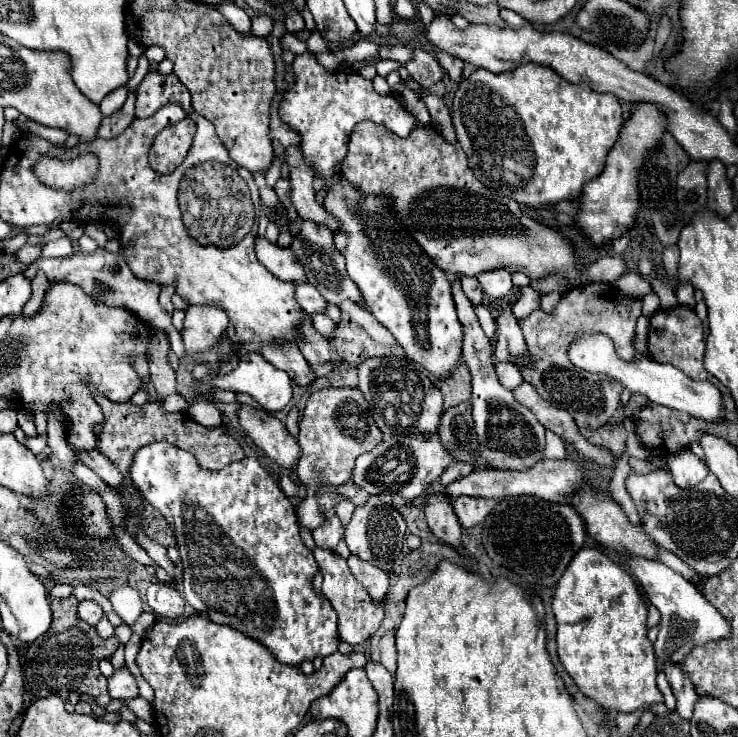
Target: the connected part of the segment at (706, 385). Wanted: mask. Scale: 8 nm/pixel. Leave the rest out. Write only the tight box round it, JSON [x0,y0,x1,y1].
[568,332,722,422]

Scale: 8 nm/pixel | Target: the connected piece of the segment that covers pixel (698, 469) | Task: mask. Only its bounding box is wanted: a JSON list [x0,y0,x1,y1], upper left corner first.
[668,450,708,488]

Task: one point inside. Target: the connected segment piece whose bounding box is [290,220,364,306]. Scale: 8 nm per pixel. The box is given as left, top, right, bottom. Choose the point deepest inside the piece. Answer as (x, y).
(324, 265)

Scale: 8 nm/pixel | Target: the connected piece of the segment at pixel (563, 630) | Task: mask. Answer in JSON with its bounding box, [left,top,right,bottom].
[552,546,664,712]

